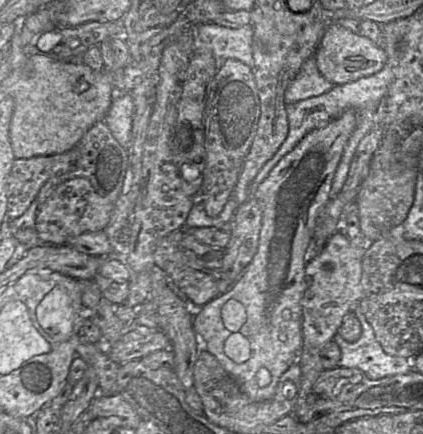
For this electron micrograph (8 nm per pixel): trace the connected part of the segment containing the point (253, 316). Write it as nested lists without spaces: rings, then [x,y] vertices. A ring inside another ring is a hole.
[[[346,110],[324,127],[306,134],[270,171],[251,195],[262,208],[258,248],[253,259],[230,288],[194,311],[192,325],[202,349],[216,358],[253,402],[273,397],[281,375],[297,362],[303,348],[300,301],[306,289],[306,251],[318,217],[331,200],[334,173],[356,125],[356,113]],[[231,299],[240,302],[247,315],[241,329],[234,332],[245,336],[250,343],[250,357],[241,364],[231,361],[224,352],[224,344],[232,332],[223,324],[221,309]],[[261,367],[267,368],[272,375],[272,383],[263,388],[255,378]]]

